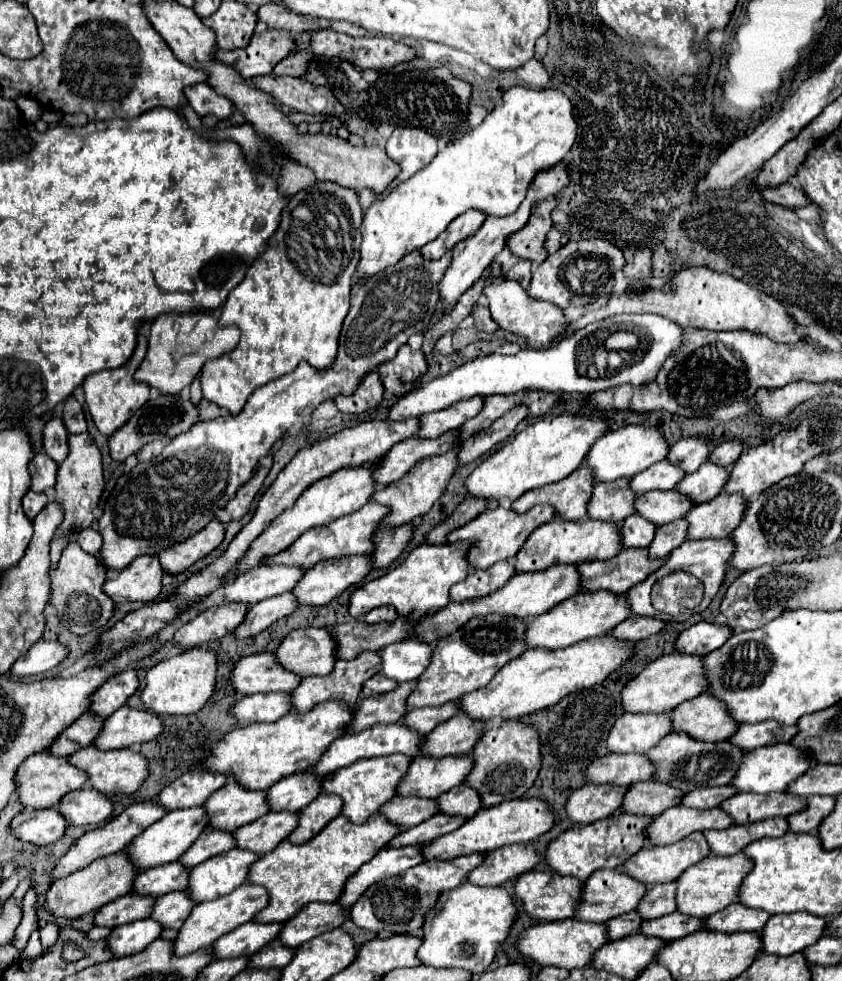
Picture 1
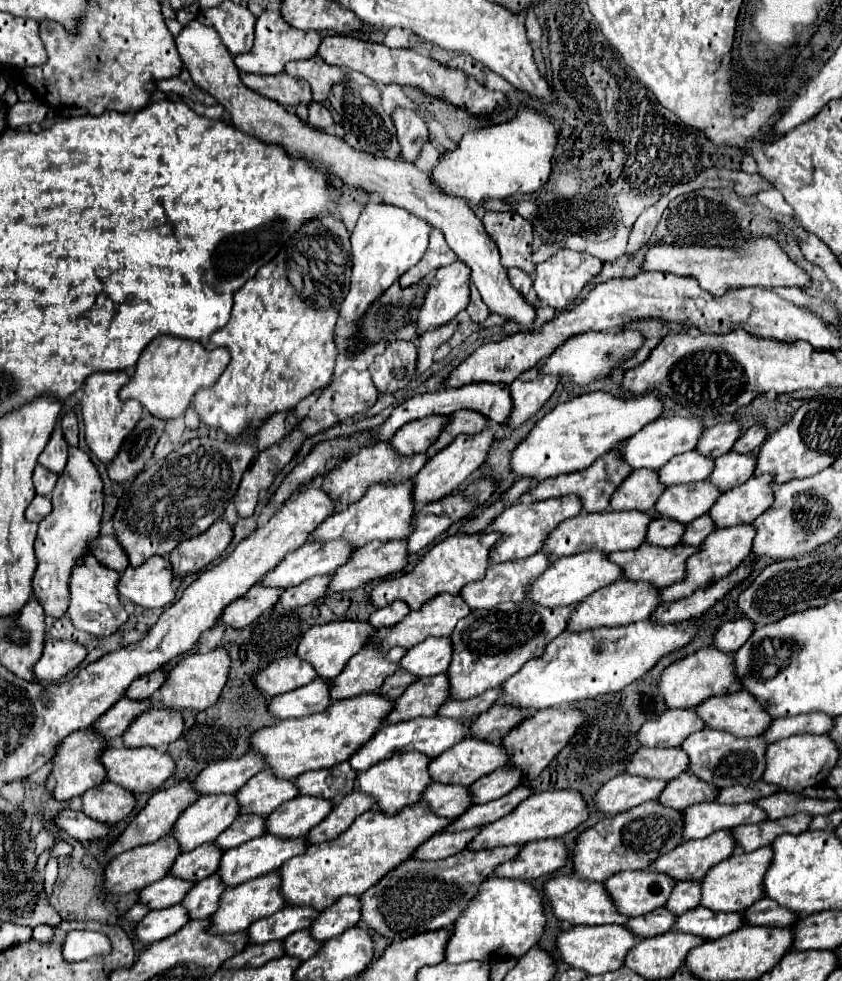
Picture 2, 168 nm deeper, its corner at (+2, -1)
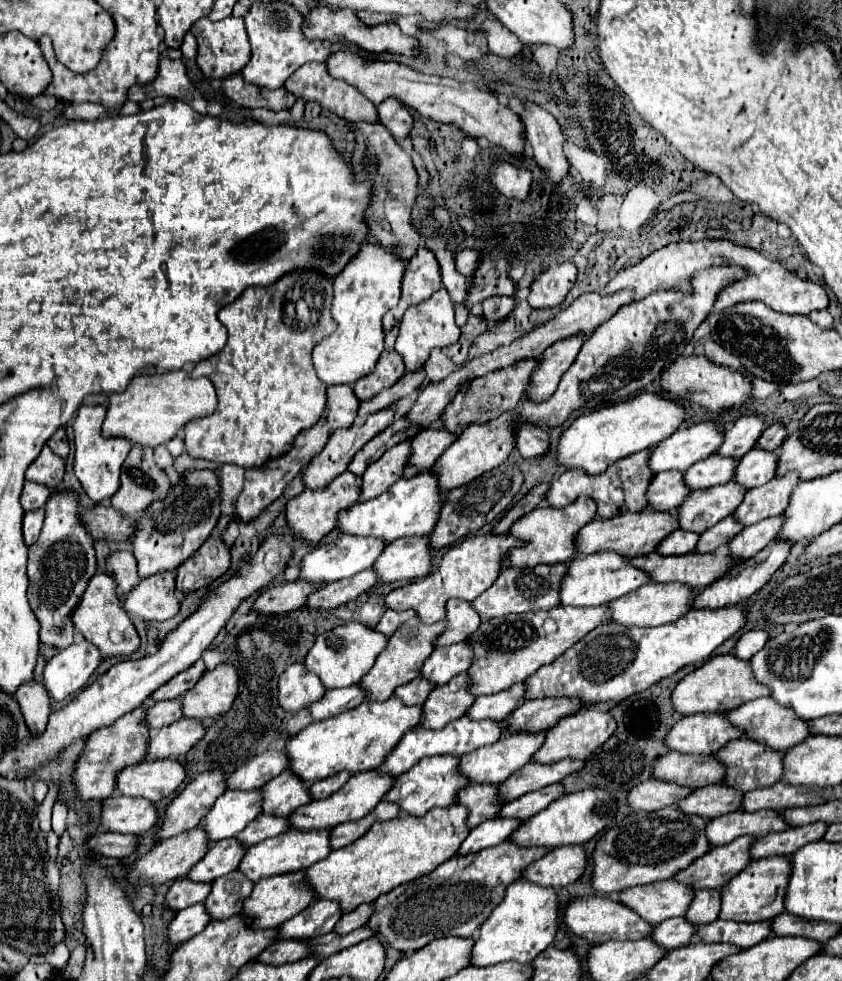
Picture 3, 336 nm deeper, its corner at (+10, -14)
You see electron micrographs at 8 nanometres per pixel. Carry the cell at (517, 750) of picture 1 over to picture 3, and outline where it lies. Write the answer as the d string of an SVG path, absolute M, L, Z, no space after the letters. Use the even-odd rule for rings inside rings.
M594 707L568 715L568 717L560 719L558 725L554 725L550 731L546 731L546 741L540 747L540 751L534 755L532 761L550 765L560 759L586 759L592 755L594 749L598 749L602 743L606 743L606 739L610 735L614 735L616 727L618 727L616 719L608 711L598 711Z

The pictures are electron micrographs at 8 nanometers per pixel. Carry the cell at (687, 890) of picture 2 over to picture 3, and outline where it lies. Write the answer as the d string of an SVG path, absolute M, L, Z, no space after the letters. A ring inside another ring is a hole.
M700 889L694 893L694 901L686 911L686 919L694 925L706 925L718 919L720 889Z

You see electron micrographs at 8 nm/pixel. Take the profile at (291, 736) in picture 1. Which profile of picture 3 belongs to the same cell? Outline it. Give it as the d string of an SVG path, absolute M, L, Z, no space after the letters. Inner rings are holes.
M390 697L386 701L364 701L352 711L342 715L316 721L302 729L298 735L286 741L286 753L290 759L290 769L302 781L320 781L338 771L370 771L380 767L386 761L386 755L394 751L394 743L402 739L406 731L420 725L422 705L408 707L398 697Z

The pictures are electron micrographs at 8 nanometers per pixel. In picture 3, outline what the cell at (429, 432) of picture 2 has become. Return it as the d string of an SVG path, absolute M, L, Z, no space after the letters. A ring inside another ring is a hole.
M410 441L398 443L388 449L378 461L370 463L366 473L362 475L362 491L358 501L374 499L380 493L388 491L388 487L402 477L402 469L410 455Z

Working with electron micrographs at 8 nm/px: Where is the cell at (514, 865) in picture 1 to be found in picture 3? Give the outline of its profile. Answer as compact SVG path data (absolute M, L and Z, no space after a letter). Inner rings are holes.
M564 845L526 867L522 879L544 887L566 887L582 877L586 865L588 855L580 845Z

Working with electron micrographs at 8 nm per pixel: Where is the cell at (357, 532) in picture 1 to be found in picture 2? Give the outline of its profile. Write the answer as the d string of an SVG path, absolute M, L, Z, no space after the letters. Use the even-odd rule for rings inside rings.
M402 482L398 484L384 484L384 486L370 486L370 490L354 504L350 504L346 510L334 512L328 516L314 532L312 540L320 542L334 542L342 540L352 544L354 548L364 546L366 542L380 540L380 542L392 542L396 538L406 538L410 534L410 520L414 512L414 502L412 502L412 482Z

